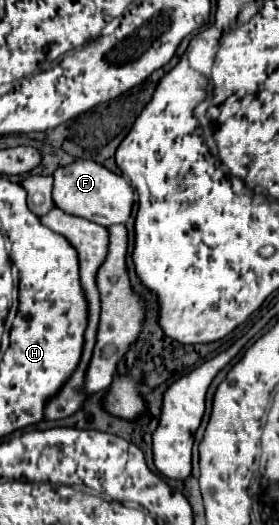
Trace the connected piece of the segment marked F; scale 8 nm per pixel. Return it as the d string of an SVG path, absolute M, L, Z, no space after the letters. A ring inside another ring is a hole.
M76 160L74 164L60 166L52 176L54 176L52 200L56 208L60 208L62 212L86 218L100 226L124 224L130 218L134 204L132 186L122 176L116 176L108 168L96 164L94 160Z

